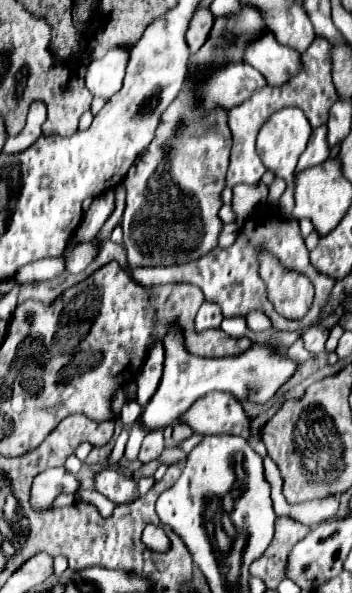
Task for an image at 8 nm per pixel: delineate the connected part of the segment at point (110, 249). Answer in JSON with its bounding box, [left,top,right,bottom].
[100,241,128,269]

